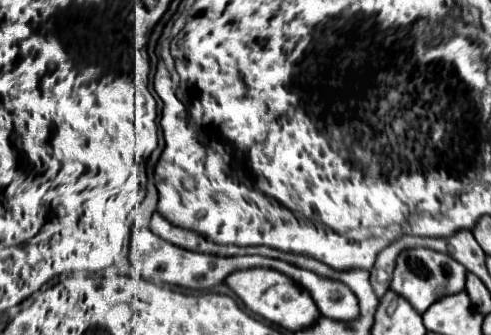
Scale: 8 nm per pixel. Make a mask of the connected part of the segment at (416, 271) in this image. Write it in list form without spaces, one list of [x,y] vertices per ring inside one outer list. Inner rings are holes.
[[[409,249],[409,251],[401,253],[397,259],[391,289],[397,295],[405,297],[419,313],[423,313],[423,311],[427,311],[427,307],[431,307],[431,303],[435,303],[447,295],[465,291],[465,279],[467,279],[467,269],[461,263],[457,263],[455,259],[451,259],[443,253],[431,251],[431,249]]]

